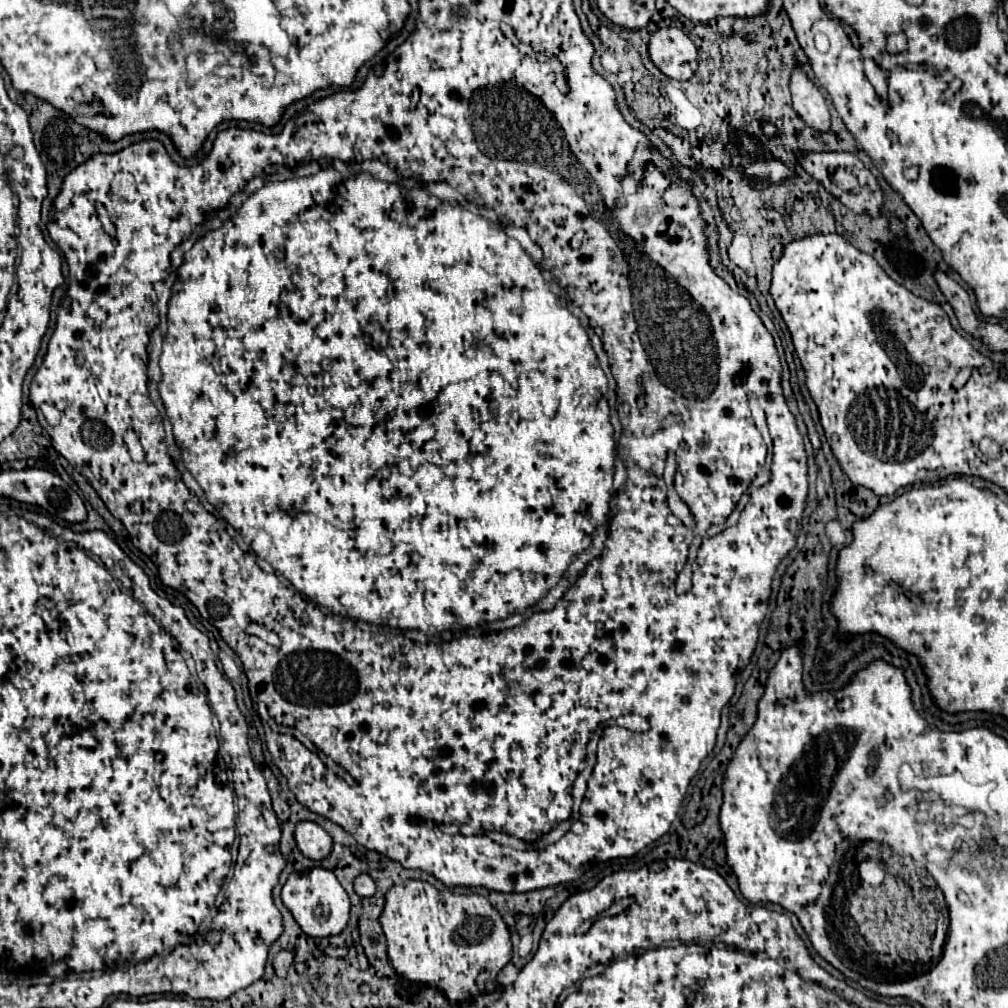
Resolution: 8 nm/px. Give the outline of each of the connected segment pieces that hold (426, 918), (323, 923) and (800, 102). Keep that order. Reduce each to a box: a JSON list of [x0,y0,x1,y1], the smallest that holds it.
[[381,880,511,1004],[281,868,349,938],[791,68,831,132]]

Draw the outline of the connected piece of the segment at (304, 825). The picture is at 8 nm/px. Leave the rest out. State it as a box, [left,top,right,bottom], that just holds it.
[295,822,333,860]

